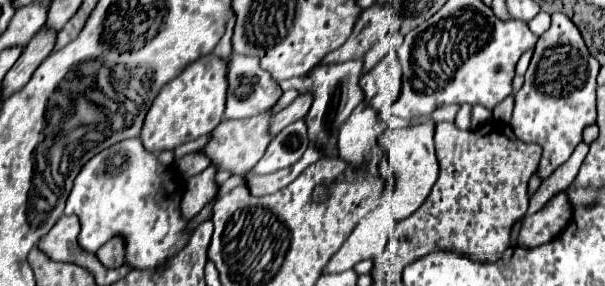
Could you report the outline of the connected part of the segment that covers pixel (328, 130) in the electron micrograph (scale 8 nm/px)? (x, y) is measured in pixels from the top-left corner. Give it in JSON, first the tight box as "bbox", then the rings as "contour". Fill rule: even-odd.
{"bbox":[280,60,364,148],"contour":[[[348,60],[342,64],[324,64],[318,66],[316,70],[312,70],[308,76],[298,76],[292,80],[284,80],[280,86],[282,90],[298,90],[298,94],[312,94],[312,106],[308,112],[308,136],[310,142],[324,146],[324,148],[334,148],[336,146],[336,132],[340,128],[340,124],[350,116],[352,108],[356,108],[358,100],[364,98],[358,86],[360,80],[360,72],[362,72],[362,60]]]}

